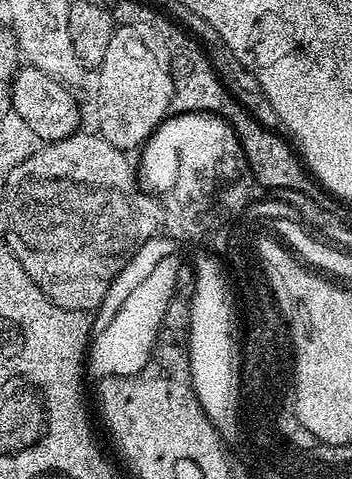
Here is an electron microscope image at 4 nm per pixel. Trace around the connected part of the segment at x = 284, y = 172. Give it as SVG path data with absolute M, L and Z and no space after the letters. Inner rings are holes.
M207 54L196 55L196 71L192 71L192 75L196 75L196 79L192 79L192 87L188 87L188 91L172 91L172 111L175 114L207 113L218 115L227 121L234 129L244 150L246 161L252 170L252 176L256 178L261 188L277 187L280 191L292 191L291 193L307 196L313 192L316 183L313 176L306 170L305 164L298 158L293 144L283 134L263 127L251 112L224 87L222 80L209 62Z

